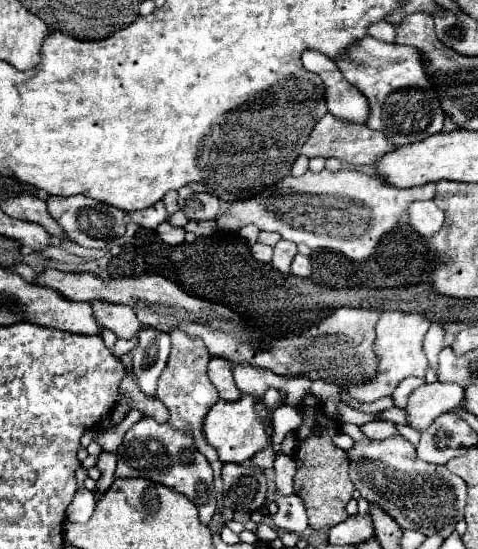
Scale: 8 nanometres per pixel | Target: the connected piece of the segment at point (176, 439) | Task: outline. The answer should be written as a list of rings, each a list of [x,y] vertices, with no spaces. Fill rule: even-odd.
[[[143,417],[137,421],[127,433],[125,439],[117,451],[117,471],[115,477],[141,477],[155,483],[161,483],[187,499],[191,499],[197,509],[203,525],[209,525],[213,521],[217,499],[215,499],[215,487],[213,487],[213,469],[209,461],[197,451],[195,441],[189,433],[183,433],[179,429],[173,429],[169,423],[157,423],[149,417]]]

